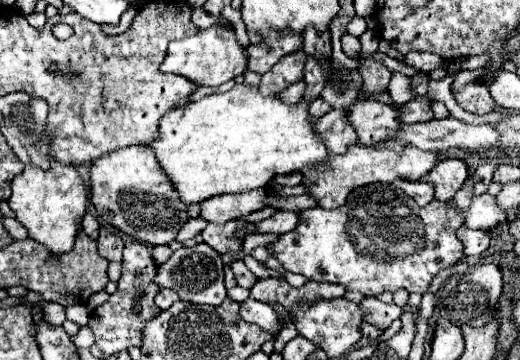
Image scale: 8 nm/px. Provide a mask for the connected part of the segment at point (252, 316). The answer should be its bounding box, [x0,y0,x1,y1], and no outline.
[240,298,280,334]

